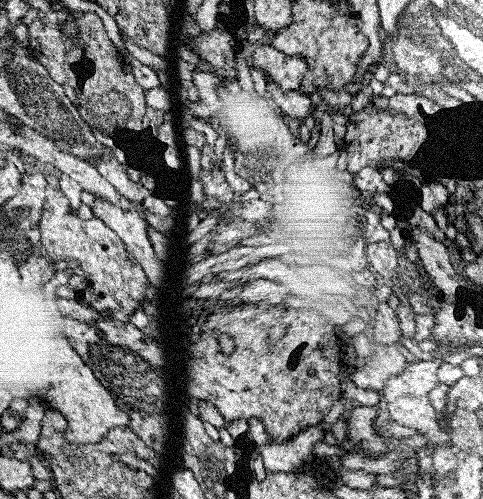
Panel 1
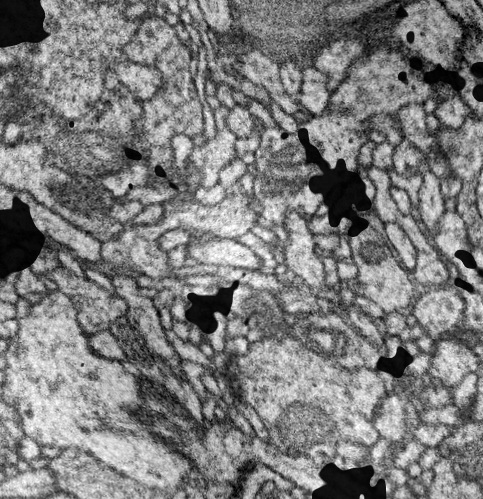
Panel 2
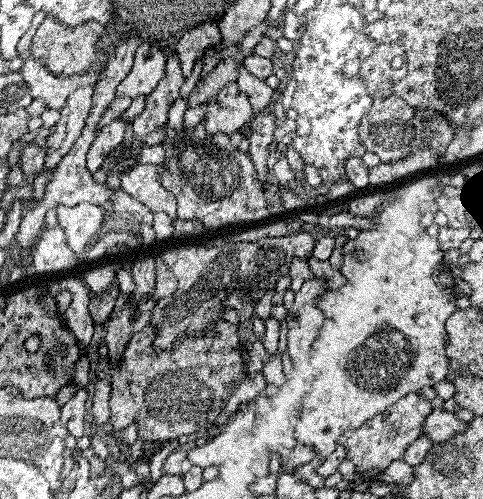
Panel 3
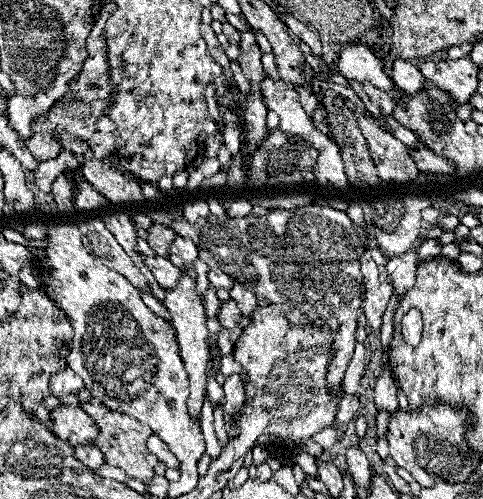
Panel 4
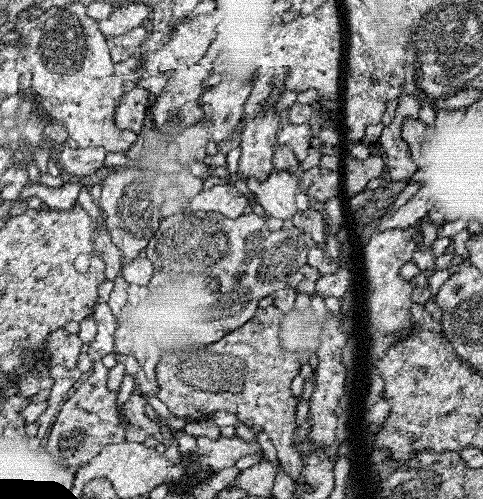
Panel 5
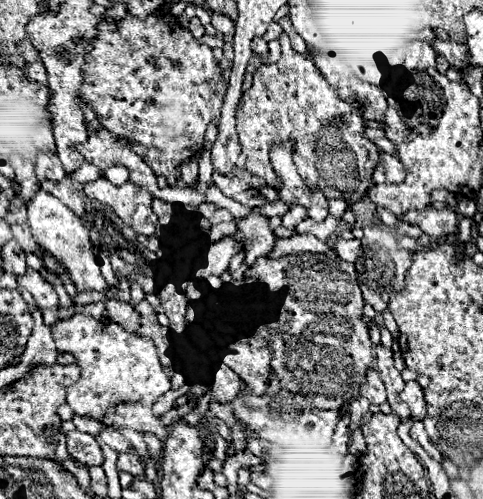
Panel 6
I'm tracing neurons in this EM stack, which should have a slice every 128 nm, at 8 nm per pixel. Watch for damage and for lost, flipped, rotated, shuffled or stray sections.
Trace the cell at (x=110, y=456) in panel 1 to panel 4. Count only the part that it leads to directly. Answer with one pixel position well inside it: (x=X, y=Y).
(x=121, y=441)

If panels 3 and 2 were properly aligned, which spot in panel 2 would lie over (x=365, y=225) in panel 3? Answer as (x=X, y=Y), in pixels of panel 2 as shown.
(x=89, y=276)

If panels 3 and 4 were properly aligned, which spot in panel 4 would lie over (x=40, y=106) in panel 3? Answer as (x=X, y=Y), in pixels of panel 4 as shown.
(x=463, y=96)

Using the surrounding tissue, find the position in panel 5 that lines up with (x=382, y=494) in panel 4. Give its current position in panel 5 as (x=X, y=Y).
(x=81, y=411)

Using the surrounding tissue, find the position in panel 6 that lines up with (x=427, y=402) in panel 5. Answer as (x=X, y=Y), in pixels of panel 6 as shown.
(x=20, y=404)

